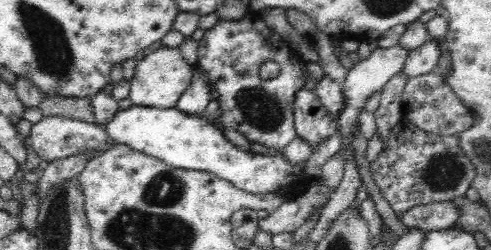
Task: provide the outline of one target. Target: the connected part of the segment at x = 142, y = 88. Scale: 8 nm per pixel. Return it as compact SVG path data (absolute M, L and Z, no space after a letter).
M161 47L139 60L135 73L129 80L129 94L132 104L149 106L151 108L173 108L175 102L189 88L192 76L192 64L181 55L178 48Z

